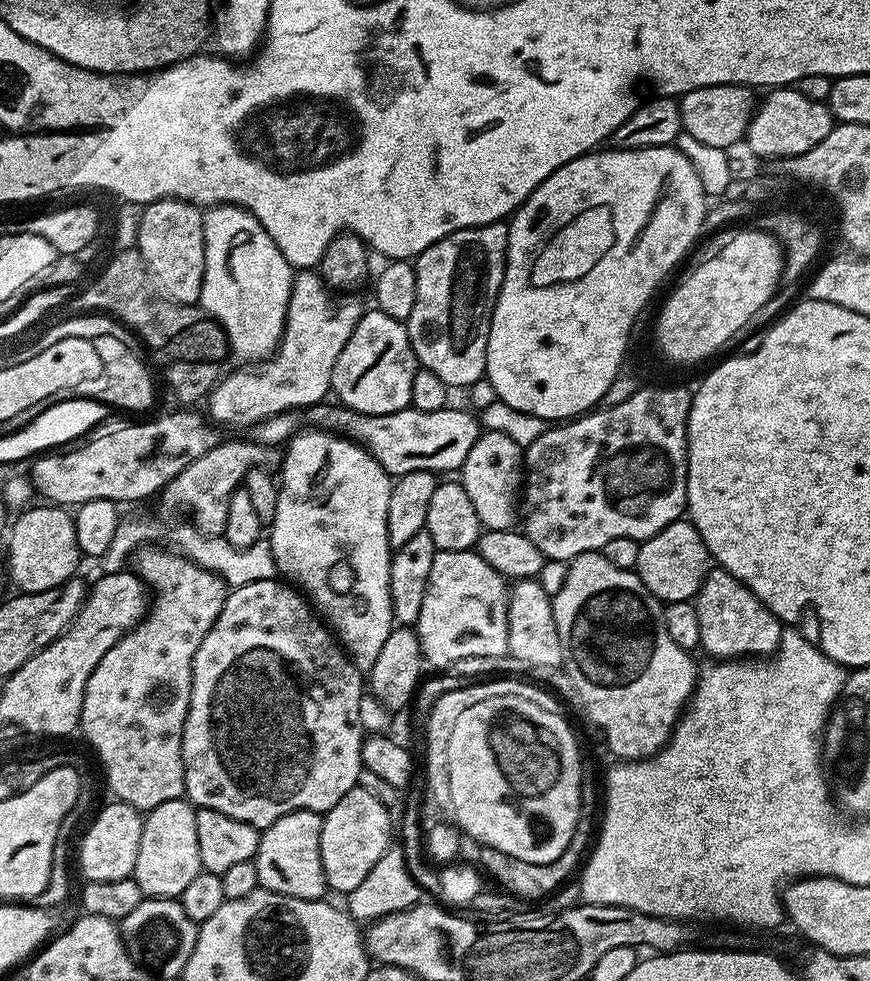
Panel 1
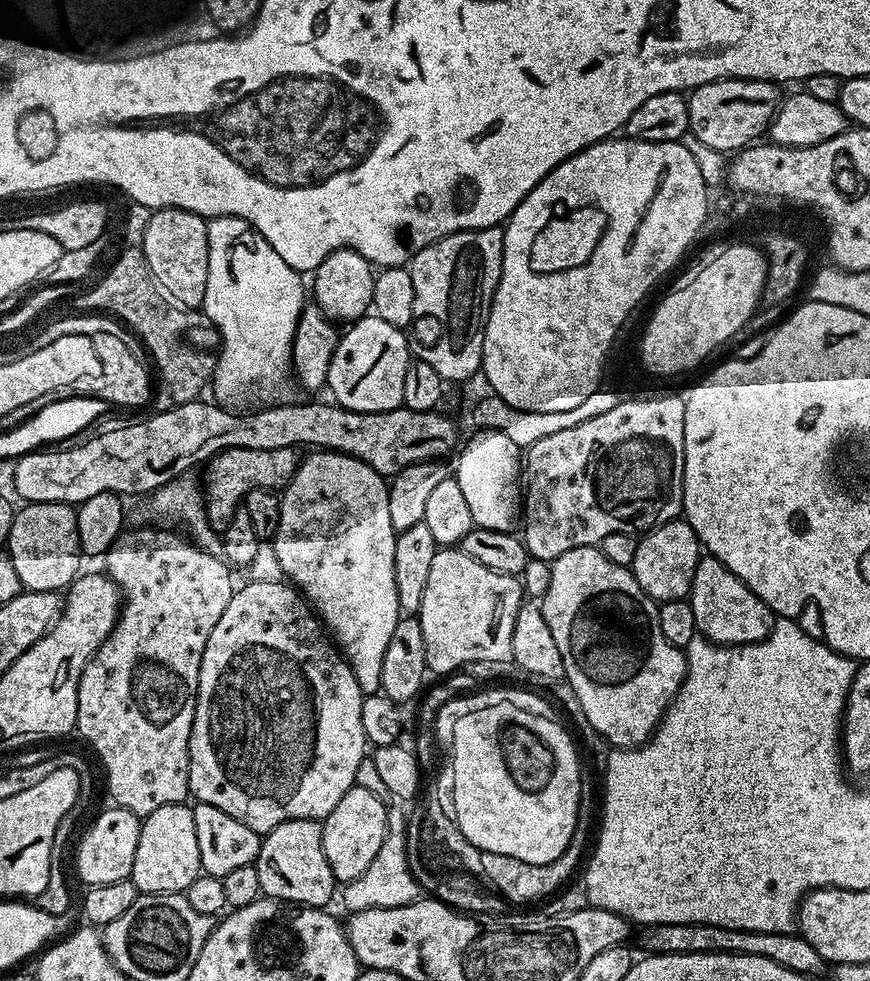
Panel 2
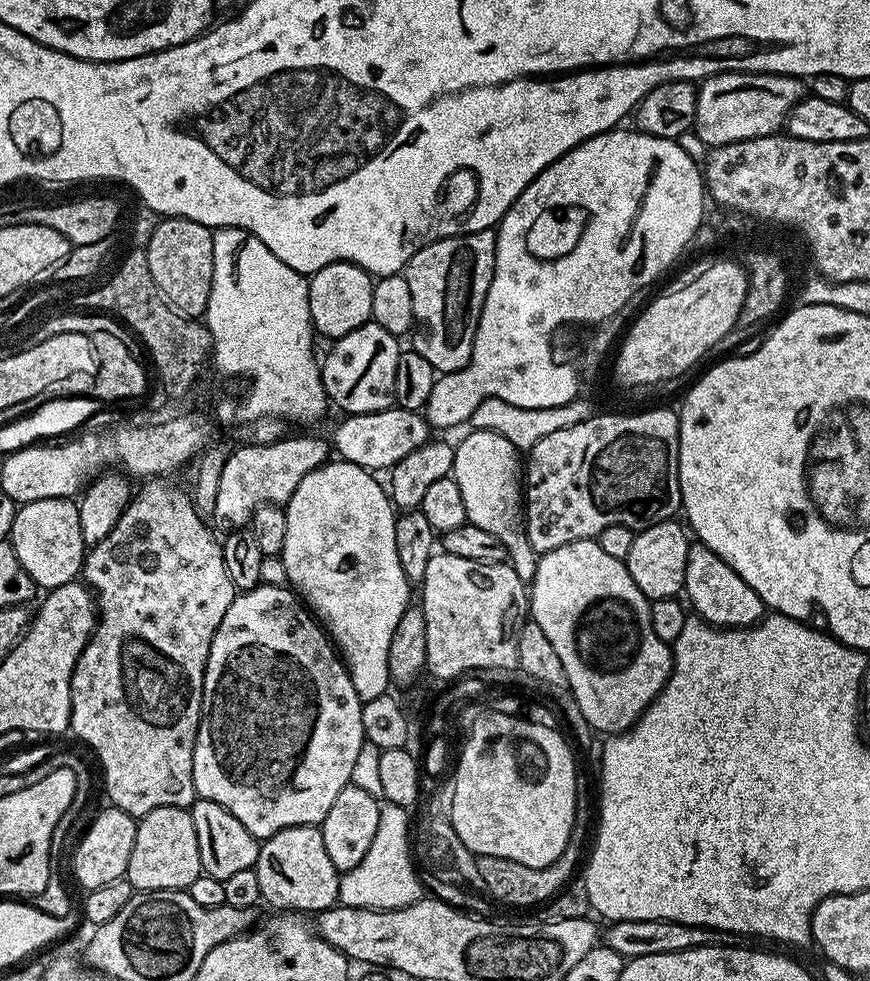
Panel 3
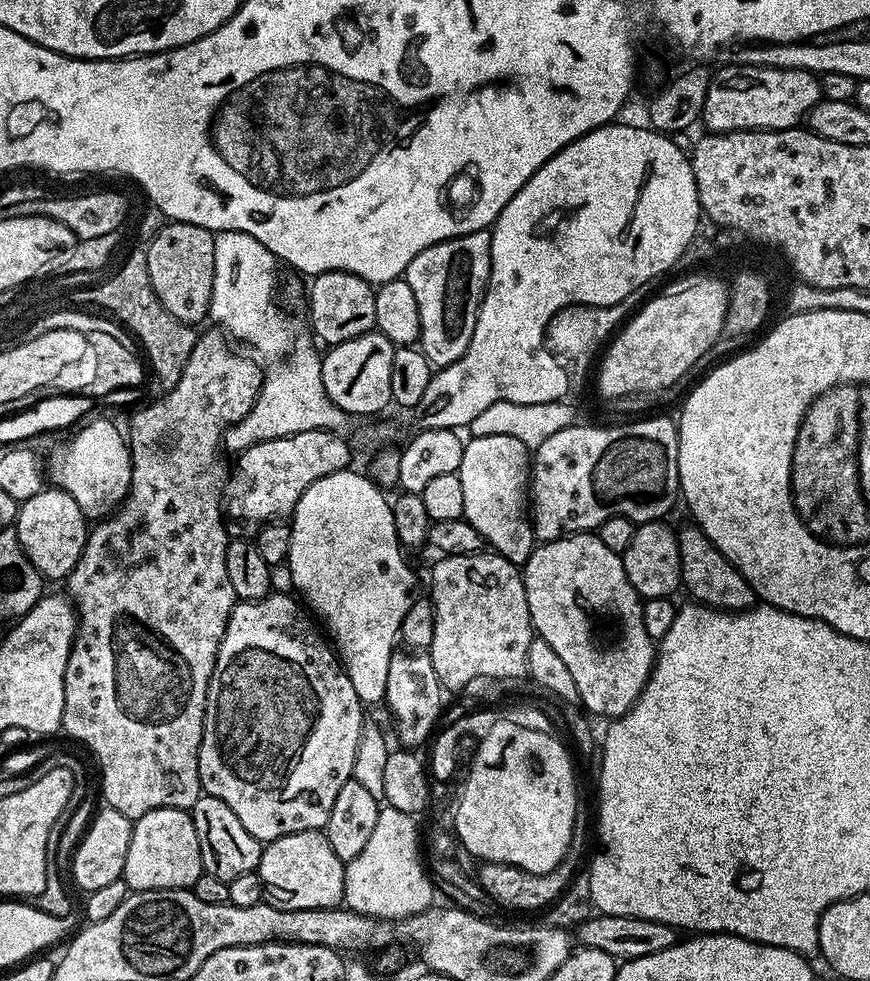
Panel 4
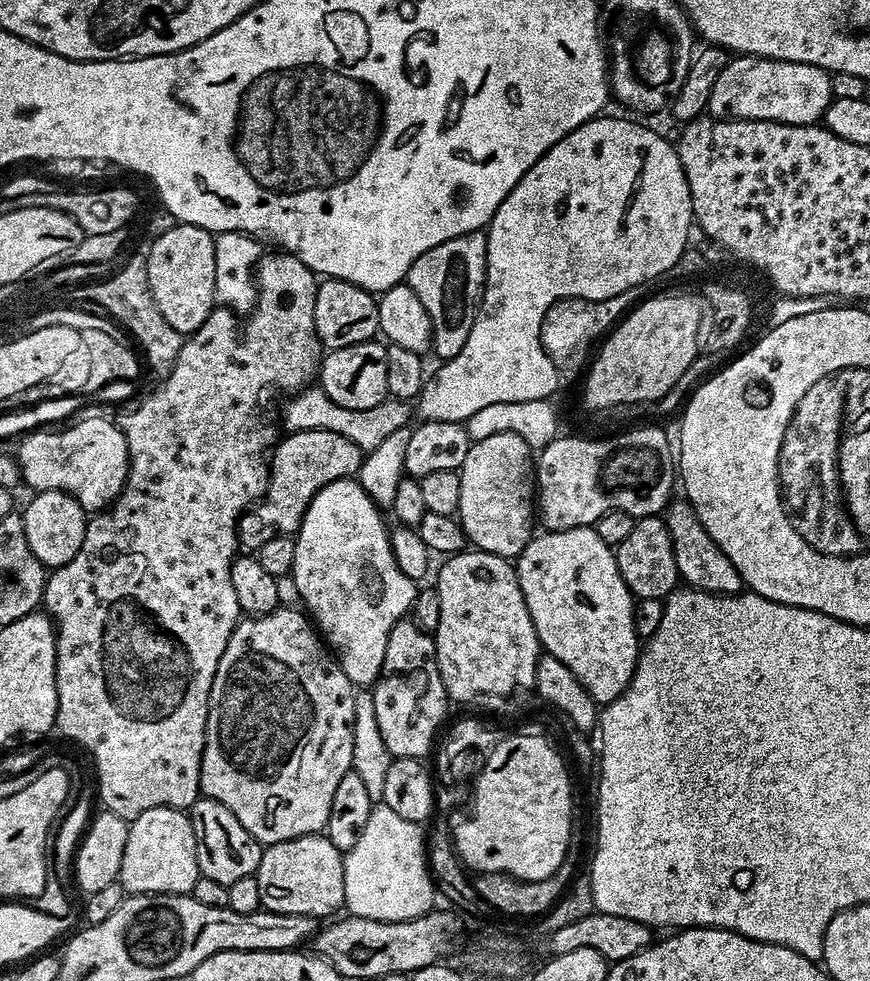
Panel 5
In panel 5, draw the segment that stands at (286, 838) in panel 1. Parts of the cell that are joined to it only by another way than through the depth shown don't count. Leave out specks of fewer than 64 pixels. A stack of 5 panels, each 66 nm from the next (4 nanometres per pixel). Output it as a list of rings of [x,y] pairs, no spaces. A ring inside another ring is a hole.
[[[327,835],[299,836],[286,842],[267,845],[264,848],[255,877],[258,882],[260,907],[265,912],[306,914],[307,916],[323,918],[323,916],[328,915],[331,917],[336,914],[331,914],[331,912],[341,911],[344,908],[344,857],[336,849],[334,842],[328,840]]]

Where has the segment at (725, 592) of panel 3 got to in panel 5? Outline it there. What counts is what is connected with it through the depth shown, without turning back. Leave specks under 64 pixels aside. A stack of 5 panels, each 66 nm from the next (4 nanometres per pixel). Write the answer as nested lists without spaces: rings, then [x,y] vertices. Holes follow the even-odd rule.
[[[673,499],[666,509],[663,521],[670,530],[677,577],[687,587],[697,588],[703,592],[713,592],[716,596],[734,596],[741,591],[742,581],[738,570],[734,570],[734,562],[730,562],[730,558],[722,554],[718,542],[714,542],[714,538],[706,534],[706,526],[702,526],[698,514],[687,499]]]

